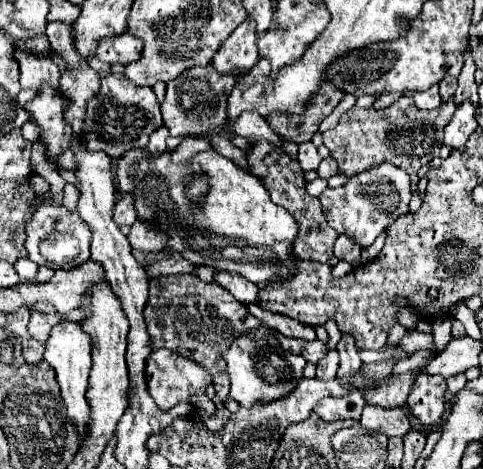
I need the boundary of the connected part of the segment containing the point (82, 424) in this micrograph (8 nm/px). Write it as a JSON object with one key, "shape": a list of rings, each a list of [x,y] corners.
{"shape":[[[65,315],[61,321],[51,329],[49,339],[45,341],[45,355],[43,359],[57,371],[57,381],[61,385],[61,397],[67,407],[67,415],[73,419],[79,439],[85,439],[87,425],[89,425],[89,403],[85,399],[85,391],[89,385],[89,369],[91,369],[91,341],[89,335],[81,329],[79,323],[69,321]]]}

